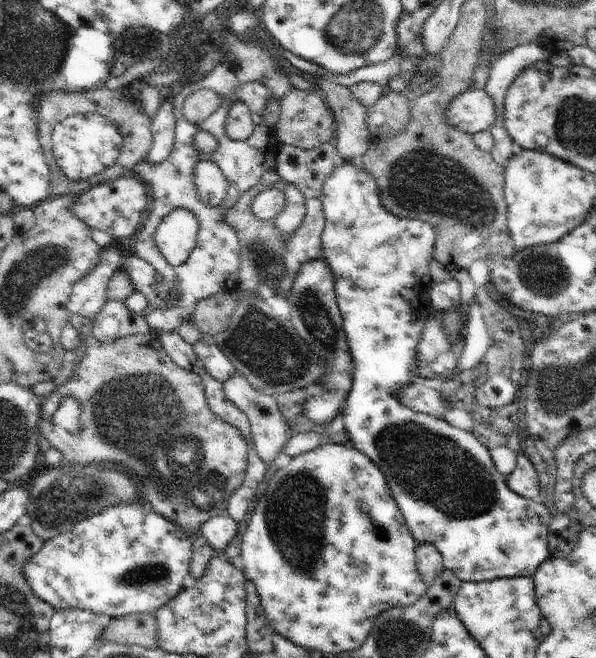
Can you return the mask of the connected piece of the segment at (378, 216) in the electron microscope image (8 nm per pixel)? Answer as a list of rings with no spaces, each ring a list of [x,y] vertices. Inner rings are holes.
[[[340,161],[340,164],[337,164],[336,170],[324,183],[323,193],[325,229],[321,236],[322,257],[328,261],[335,276],[335,293],[337,296],[337,305],[339,306],[340,314],[342,314],[342,328],[347,336],[347,343],[355,366],[350,399],[339,418],[341,421],[340,427],[343,427],[347,432],[352,447],[368,456],[382,471],[382,474],[384,474],[388,484],[391,486],[392,496],[396,500],[398,508],[404,517],[404,522],[406,522],[413,537],[420,545],[433,544],[443,558],[443,567],[445,569],[453,572],[463,583],[467,583],[468,581],[481,583],[482,581],[511,579],[512,577],[532,577],[536,570],[539,569],[539,566],[550,556],[547,528],[552,520],[552,511],[545,503],[538,503],[537,500],[524,498],[510,490],[510,487],[507,485],[507,479],[503,474],[498,472],[488,447],[484,442],[480,442],[478,435],[475,435],[470,430],[466,431],[454,427],[446,419],[416,412],[404,406],[397,399],[397,392],[417,379],[417,375],[415,374],[415,348],[417,347],[417,342],[420,340],[428,317],[434,311],[430,300],[428,300],[427,288],[432,284],[429,264],[433,259],[435,240],[437,239],[436,229],[426,221],[397,217],[395,214],[389,213],[381,203],[380,191],[373,176],[362,171],[360,166],[356,168],[354,162],[344,163]]]

